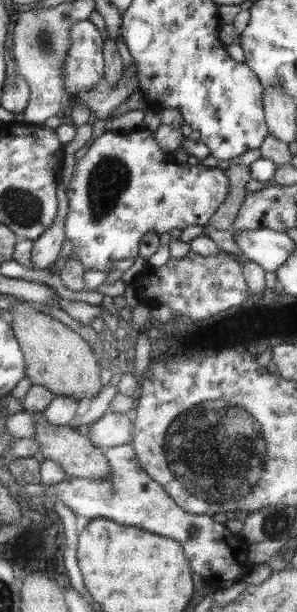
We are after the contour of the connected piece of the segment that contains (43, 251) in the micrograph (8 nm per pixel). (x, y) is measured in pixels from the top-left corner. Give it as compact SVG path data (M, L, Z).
M64 196L58 202L58 214L53 218L52 224L33 241L30 252L30 269L44 270L59 258L58 253L62 248L62 242L67 239L64 232L67 210L67 199Z

